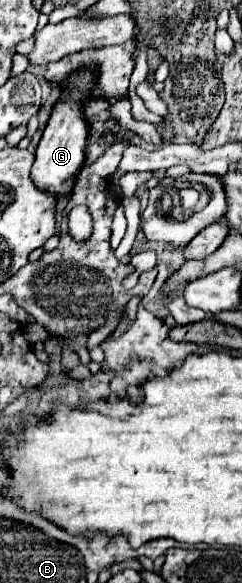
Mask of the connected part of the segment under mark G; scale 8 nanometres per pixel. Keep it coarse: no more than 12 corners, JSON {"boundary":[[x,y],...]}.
{"boundary":[[90,69],[62,87],[36,147],[32,181],[68,195],[86,159],[88,125],[80,99]]}

